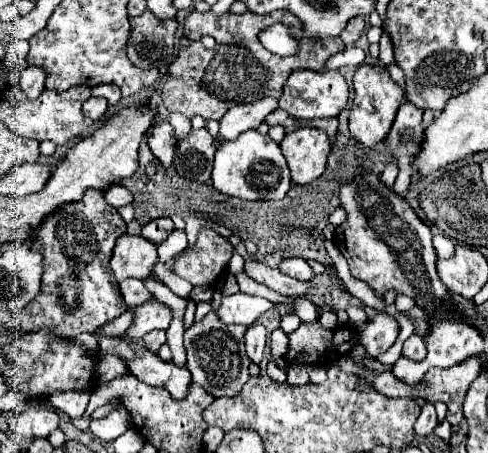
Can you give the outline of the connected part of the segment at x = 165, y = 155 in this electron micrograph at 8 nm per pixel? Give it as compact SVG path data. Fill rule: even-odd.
M167 121L153 127L149 137L149 149L161 161L163 167L171 167L175 155L175 137L173 137L173 127Z

